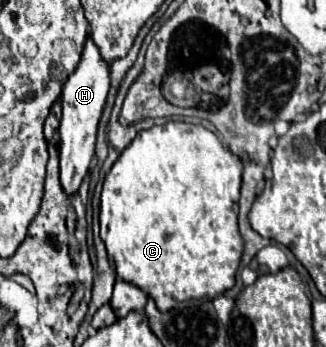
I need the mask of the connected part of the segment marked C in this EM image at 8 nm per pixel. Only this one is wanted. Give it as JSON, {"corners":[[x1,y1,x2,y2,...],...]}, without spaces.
{"corners":[[169,121,139,131,105,175,99,219,107,255,115,265,115,273,147,293,159,311,183,309,203,299,215,299,235,285,243,251,243,239,237,229,241,171,241,161,219,143,215,133,201,125]]}

